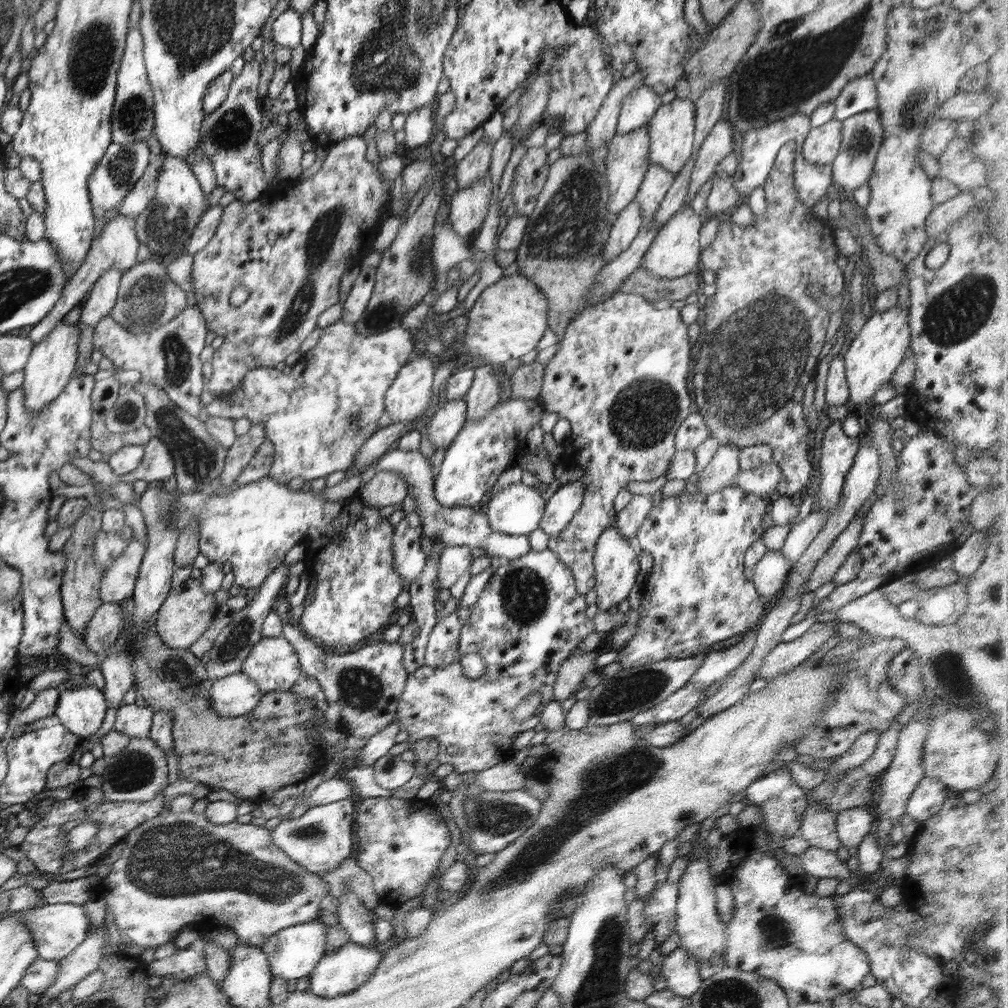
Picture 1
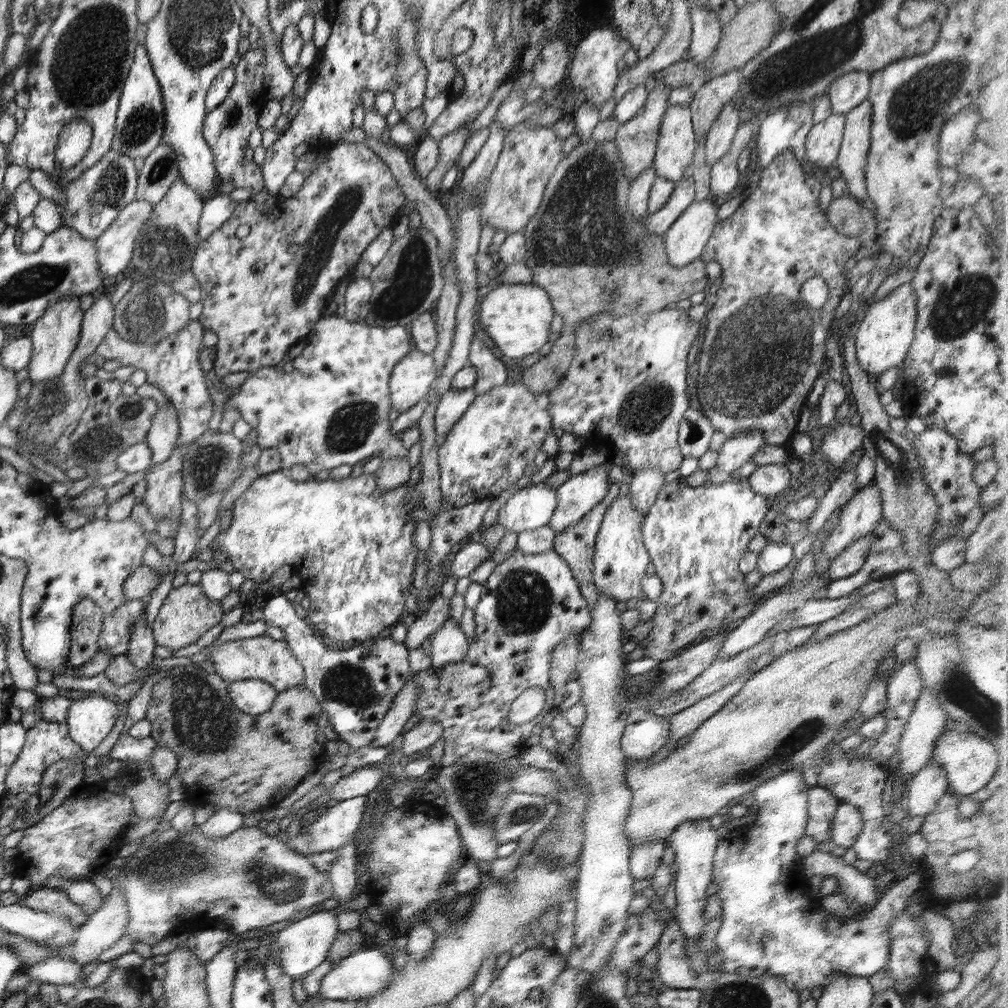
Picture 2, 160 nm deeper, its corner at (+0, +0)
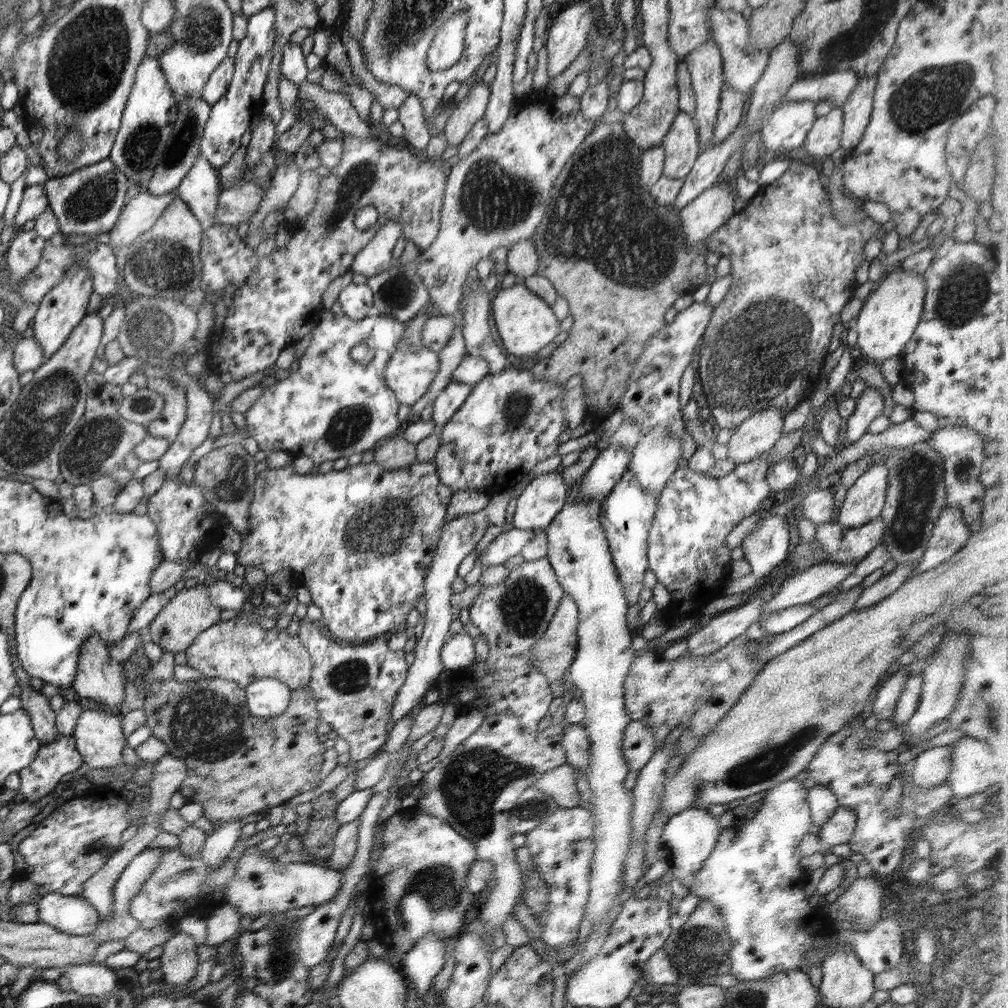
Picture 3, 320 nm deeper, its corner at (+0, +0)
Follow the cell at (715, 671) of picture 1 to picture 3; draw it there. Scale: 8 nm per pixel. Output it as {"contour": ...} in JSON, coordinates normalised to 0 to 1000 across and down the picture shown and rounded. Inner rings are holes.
{"contour":[[[819,557],[819,558],[810,559],[808,562],[805,562],[804,563],[801,563],[800,565],[793,565],[790,569],[787,569],[780,577],[777,577],[776,582],[772,584],[772,588],[770,588],[769,591],[765,593],[764,597],[761,597],[758,600],[758,603],[756,604],[753,615],[756,612],[759,612],[761,609],[764,609],[766,606],[773,606],[788,600],[802,599],[804,597],[809,596],[811,593],[815,592],[816,590],[819,591],[819,588],[821,588],[821,586],[831,583],[832,579],[836,575],[839,575],[839,572],[843,568],[845,568],[849,563],[850,563],[850,560],[840,561],[840,560],[833,560],[833,559],[823,559]]]}

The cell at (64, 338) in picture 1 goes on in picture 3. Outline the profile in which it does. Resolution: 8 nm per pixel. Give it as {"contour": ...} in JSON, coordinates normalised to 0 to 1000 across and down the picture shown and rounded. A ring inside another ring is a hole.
{"contour":[[[77,263],[64,270],[63,277],[57,282],[39,302],[32,321],[33,335],[44,349],[44,359],[56,352],[68,337],[69,332],[80,322],[85,313],[87,296],[91,292],[91,271],[85,263]]]}

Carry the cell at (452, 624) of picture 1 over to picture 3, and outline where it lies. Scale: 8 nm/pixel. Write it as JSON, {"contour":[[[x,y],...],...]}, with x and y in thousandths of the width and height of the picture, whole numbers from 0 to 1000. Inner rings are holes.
{"contour":[[[464,628],[446,630],[438,643],[438,654],[440,663],[451,668],[464,664],[473,655],[471,634]]]}

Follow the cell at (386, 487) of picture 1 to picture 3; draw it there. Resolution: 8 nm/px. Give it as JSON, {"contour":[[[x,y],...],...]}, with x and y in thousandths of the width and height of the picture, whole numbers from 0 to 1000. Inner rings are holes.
{"contour":[[[399,432],[385,437],[371,448],[371,457],[384,467],[406,463],[413,456],[413,441],[401,437]]]}

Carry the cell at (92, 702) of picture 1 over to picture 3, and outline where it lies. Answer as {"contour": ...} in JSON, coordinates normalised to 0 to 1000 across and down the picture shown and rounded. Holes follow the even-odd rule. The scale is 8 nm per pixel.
{"contour":[[[80,704],[72,731],[77,746],[90,762],[112,762],[122,756],[125,734],[119,712],[106,705]]]}

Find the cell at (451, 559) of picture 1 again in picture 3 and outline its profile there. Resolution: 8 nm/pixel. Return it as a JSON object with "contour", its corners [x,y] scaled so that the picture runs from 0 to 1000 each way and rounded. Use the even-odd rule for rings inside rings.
{"contour":[[[509,523],[507,526],[498,527],[484,542],[483,546],[474,552],[472,557],[478,557],[481,563],[500,560],[507,552],[516,550],[518,545],[533,530],[531,527],[516,526]]]}

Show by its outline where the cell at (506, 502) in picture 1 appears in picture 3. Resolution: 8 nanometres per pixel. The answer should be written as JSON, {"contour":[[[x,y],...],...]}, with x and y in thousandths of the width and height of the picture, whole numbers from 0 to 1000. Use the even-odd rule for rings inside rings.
{"contour":[[[553,466],[533,471],[517,486],[509,521],[525,527],[542,524],[563,499],[564,487]]]}

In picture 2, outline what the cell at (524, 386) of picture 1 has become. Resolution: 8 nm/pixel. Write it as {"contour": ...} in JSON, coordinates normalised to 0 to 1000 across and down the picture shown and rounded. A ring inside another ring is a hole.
{"contour":[[[583,138],[581,141],[572,144],[569,148],[559,156],[554,162],[552,169],[546,176],[545,182],[543,183],[540,196],[538,197],[534,210],[526,217],[519,231],[522,235],[524,256],[522,262],[527,266],[529,270],[529,281],[539,286],[546,296],[550,312],[557,313],[560,317],[560,325],[556,329],[558,332],[554,337],[550,339],[550,343],[544,349],[544,352],[538,353],[536,358],[526,365],[520,365],[518,379],[522,381],[522,385],[525,388],[538,391],[550,388],[550,385],[554,384],[558,374],[562,374],[562,370],[566,365],[567,356],[569,356],[569,339],[571,338],[571,326],[579,320],[585,320],[585,317],[589,316],[593,311],[603,310],[609,314],[617,314],[619,313],[625,313],[625,314],[636,314],[645,313],[645,311],[651,311],[655,308],[661,307],[661,304],[666,300],[675,300],[676,298],[685,297],[685,295],[690,290],[696,290],[700,286],[701,280],[706,280],[701,276],[699,260],[694,256],[688,258],[685,262],[680,262],[676,265],[668,265],[663,258],[661,252],[659,233],[641,233],[640,230],[640,217],[632,217],[622,206],[622,198],[624,191],[624,179],[618,170],[618,161],[616,160],[610,138],[603,140],[591,140],[590,138]]]}

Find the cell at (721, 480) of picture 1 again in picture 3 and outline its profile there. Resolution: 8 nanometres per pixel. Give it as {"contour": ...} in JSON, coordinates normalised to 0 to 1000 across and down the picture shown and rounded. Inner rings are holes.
{"contour":[[[772,404],[761,405],[745,411],[736,421],[728,425],[726,434],[720,441],[722,442],[720,455],[729,456],[730,460],[733,461],[756,453],[764,448],[777,433],[776,425],[778,425],[778,414],[777,409]]]}

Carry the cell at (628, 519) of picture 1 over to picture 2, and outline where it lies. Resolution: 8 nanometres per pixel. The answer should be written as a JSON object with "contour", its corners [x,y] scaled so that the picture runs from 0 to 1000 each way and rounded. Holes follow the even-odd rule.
{"contour":[[[643,463],[627,470],[623,492],[627,495],[629,504],[642,510],[652,495],[660,479],[660,470],[653,463]]]}

